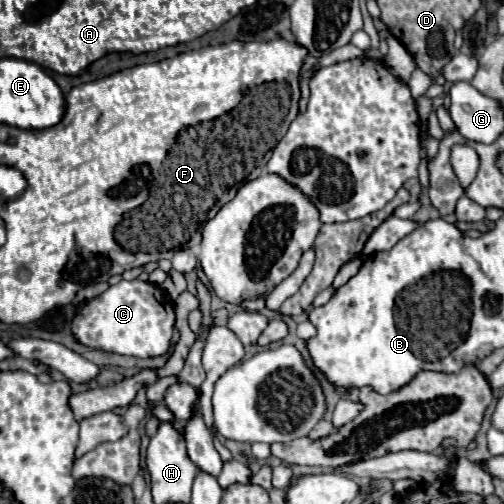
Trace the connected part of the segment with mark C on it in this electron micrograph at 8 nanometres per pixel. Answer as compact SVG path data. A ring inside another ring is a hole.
M121 280L119 284L109 286L101 296L85 302L71 322L75 342L93 350L135 358L169 354L173 328L173 300L157 284L141 280Z

